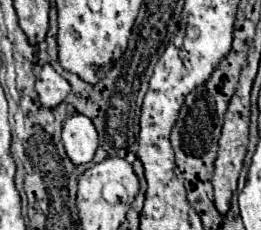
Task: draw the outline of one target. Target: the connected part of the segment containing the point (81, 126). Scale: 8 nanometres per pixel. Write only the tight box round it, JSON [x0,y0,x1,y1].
[62,115,98,165]

